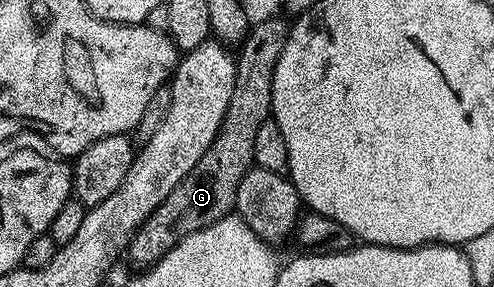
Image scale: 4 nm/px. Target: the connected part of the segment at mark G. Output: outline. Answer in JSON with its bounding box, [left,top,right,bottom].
[126,17,289,270]

